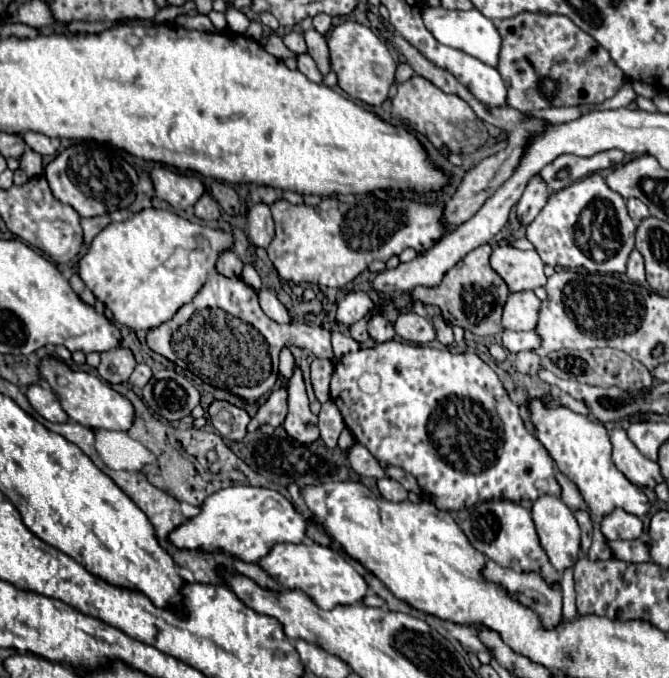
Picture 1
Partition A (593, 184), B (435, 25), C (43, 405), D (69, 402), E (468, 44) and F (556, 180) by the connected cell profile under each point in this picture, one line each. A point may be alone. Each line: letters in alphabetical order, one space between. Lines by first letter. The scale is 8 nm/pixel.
A
B E
C
D
F

